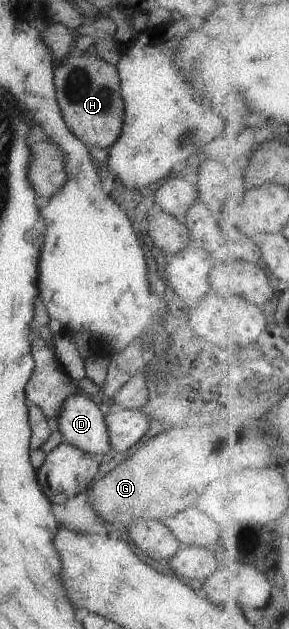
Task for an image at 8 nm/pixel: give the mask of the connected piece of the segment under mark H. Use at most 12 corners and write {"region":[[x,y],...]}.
{"region":[[85,51],[53,68],[64,122],[107,149],[123,121],[116,66]]}

